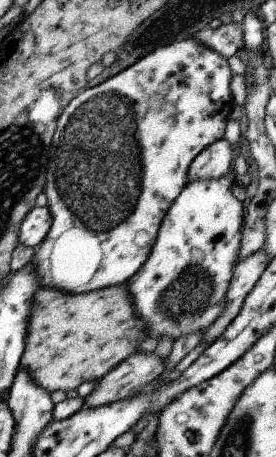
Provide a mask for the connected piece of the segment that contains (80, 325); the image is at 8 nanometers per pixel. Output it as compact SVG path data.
M127 285L97 289L97 291L81 293L81 295L40 287L33 297L25 351L23 351L19 367L27 369L35 385L43 387L50 394L58 390L68 392L89 381L99 382L106 373L119 365L119 362L135 354L137 349L142 349L142 346L146 344L143 341L145 337L147 337L147 325L143 325L139 317L135 317L135 309L133 309L133 301L131 301Z

